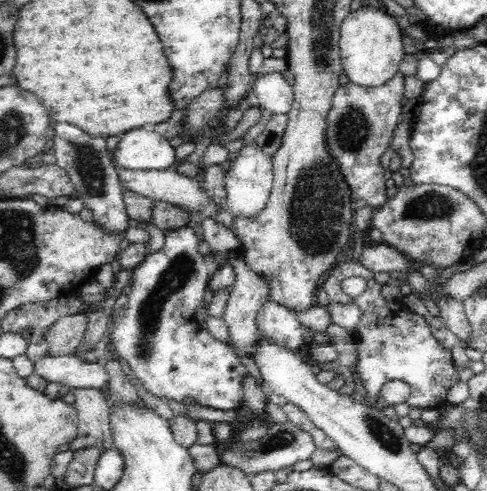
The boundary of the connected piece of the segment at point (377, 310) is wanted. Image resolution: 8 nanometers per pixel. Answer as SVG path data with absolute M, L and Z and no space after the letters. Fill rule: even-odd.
M355 259L341 264L337 262L323 277L321 287L326 291L330 302L354 303L362 311L361 319L355 328L356 373L369 397L373 400L380 399L379 391L383 383L401 379L411 387L411 397L406 400L410 407L419 407L422 410L438 409L447 403L447 391L460 381L459 368L451 357L451 350L447 351L435 339L423 316L409 313L407 309L393 311L391 307L387 307L380 291L380 283L375 280L370 269ZM347 277L363 277L367 280L366 289L356 299L341 290L341 281Z

